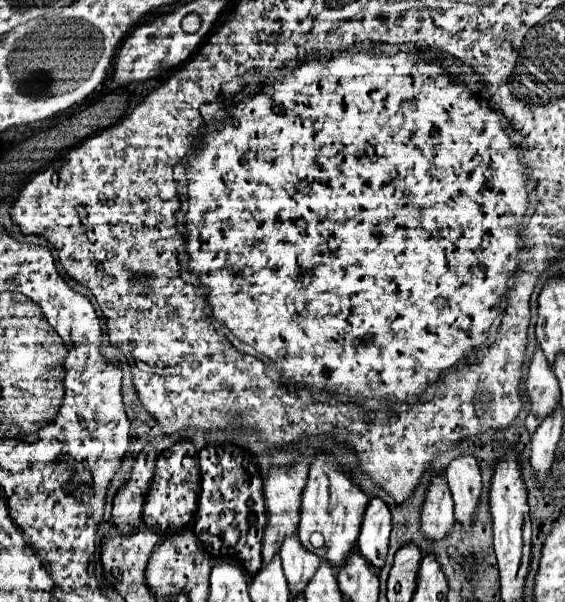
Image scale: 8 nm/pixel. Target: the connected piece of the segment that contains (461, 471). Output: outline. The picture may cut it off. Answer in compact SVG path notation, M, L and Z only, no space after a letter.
M466 453L454 459L446 469L446 481L452 491L456 521L468 527L468 521L472 521L472 513L476 511L476 501L480 499L482 489L476 457L472 453Z

